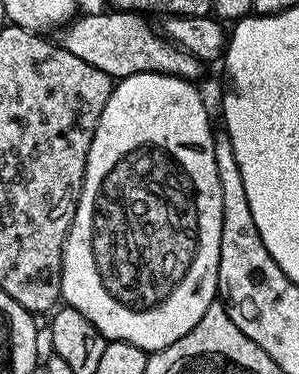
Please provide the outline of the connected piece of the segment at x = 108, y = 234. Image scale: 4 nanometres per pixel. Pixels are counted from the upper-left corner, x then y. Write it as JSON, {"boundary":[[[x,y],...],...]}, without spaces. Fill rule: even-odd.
{"boundary":[[[159,72],[148,74],[132,74],[117,81],[108,98],[108,106],[104,106],[104,114],[100,114],[100,122],[96,126],[96,134],[92,138],[92,146],[88,150],[82,193],[78,195],[78,205],[72,226],[66,235],[62,251],[62,287],[61,299],[69,307],[80,310],[105,340],[132,342],[132,346],[140,346],[147,354],[164,350],[164,346],[172,346],[216,302],[218,296],[218,267],[220,266],[220,226],[222,225],[222,203],[220,202],[220,174],[216,174],[216,150],[208,146],[213,141],[215,129],[210,128],[210,112],[198,93],[197,83],[182,80],[178,76],[169,76]]]}

